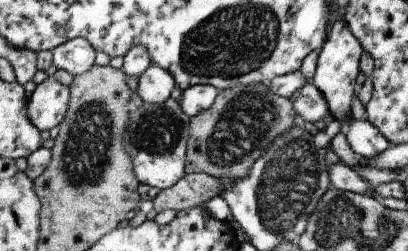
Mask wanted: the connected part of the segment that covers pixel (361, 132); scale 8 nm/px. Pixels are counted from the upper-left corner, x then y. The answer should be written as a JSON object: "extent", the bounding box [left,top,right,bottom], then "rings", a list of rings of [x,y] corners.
{"extent":[345,119,391,158],"rings":[[[353,119],[345,132],[351,149],[361,158],[376,158],[391,147],[390,141],[369,121]]]}

